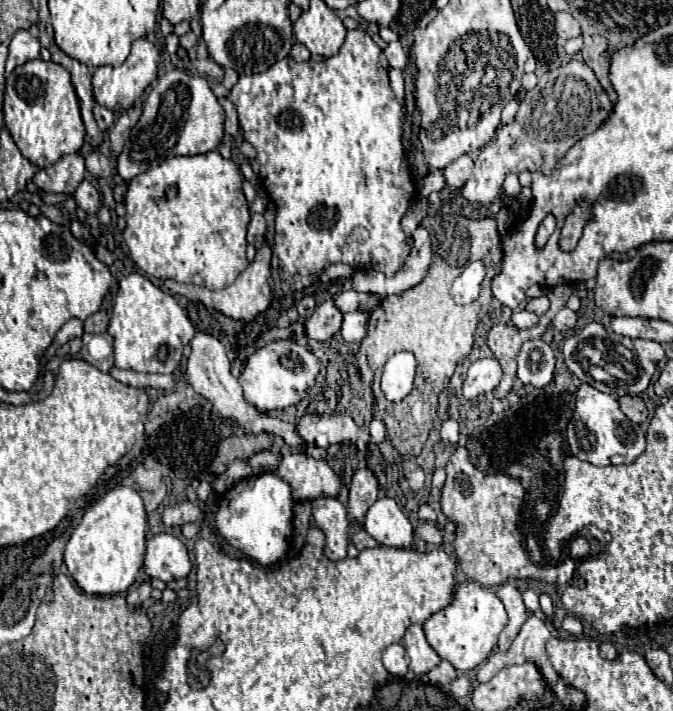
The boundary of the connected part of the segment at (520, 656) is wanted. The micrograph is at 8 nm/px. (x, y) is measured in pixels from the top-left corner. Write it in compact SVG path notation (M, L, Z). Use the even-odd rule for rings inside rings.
M530 615L526 619L526 623L522 625L518 637L512 641L510 649L496 651L494 655L488 657L486 665L480 665L478 675L476 675L478 683L490 681L506 665L522 665L522 661L534 661L534 665L538 665L538 669L542 669L542 677L546 677L546 685L550 689L554 689L554 681L558 681L558 673L554 671L554 667L550 665L550 661L546 657L544 645L548 639L550 639L550 631L544 625L544 621Z

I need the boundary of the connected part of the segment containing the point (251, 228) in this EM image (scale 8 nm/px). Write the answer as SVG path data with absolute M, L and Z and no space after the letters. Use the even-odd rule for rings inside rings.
M252 213L252 219L250 219L250 225L248 225L248 233L246 233L248 243L254 245L256 237L260 237L264 233L266 233L266 221L264 221L264 217L258 215L258 213Z

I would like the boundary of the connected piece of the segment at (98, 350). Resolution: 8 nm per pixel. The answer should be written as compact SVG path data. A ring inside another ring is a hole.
M84 333L84 335L92 335L92 339L88 341L90 355L94 357L94 359L106 359L106 357L112 357L112 361L114 361L113 357L113 339L108 333L102 334L90 334ZM108 339L112 339L112 343L108 341Z

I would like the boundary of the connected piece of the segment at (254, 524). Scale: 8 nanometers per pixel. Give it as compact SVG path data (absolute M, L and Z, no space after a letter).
M276 473L242 479L230 491L224 493L216 513L216 527L218 533L232 547L240 549L260 565L272 565L280 561L286 555L292 537L290 485L282 481Z

